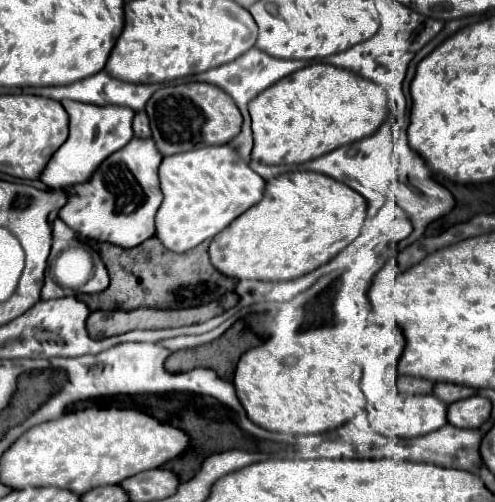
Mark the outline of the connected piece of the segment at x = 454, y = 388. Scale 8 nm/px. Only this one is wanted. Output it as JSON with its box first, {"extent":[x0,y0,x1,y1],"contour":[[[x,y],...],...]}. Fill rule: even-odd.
{"extent":[434,382,476,404],"contour":[[[438,382],[438,384],[434,386],[434,394],[436,394],[438,398],[442,398],[442,402],[452,404],[452,402],[458,402],[458,400],[462,400],[462,398],[470,398],[470,396],[474,396],[476,390],[470,388],[470,386]]]}

